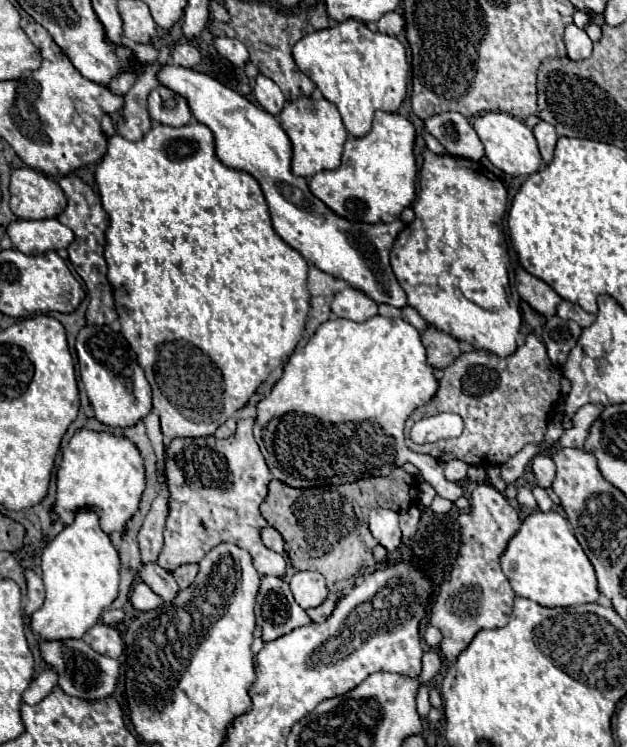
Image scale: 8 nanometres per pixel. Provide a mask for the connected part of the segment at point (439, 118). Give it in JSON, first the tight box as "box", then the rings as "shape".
{"box":[424,111,484,161],"shape":[[[452,111],[440,113],[426,119],[424,125],[446,147],[450,155],[472,161],[480,161],[484,157],[482,141],[464,115]]]}

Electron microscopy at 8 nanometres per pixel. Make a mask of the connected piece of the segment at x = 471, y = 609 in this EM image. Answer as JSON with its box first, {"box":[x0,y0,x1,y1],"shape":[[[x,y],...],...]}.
{"box":[430,485,520,663],"shape":[[[478,485],[472,491],[472,511],[460,513],[456,523],[460,533],[458,557],[454,559],[448,579],[438,587],[430,615],[430,623],[442,631],[440,653],[450,663],[456,661],[478,631],[508,625],[514,591],[500,569],[500,555],[506,549],[510,535],[518,531],[520,517],[492,485]]]}

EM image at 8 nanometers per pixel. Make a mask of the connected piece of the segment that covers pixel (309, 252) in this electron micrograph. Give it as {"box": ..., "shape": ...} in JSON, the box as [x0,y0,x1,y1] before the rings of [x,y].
{"box":[156,65,406,307],"shape":[[[162,65],[156,73],[160,85],[176,91],[188,101],[192,115],[204,123],[216,141],[216,157],[232,169],[250,173],[262,187],[272,225],[276,233],[294,247],[302,257],[314,263],[324,273],[344,279],[352,287],[364,291],[376,303],[388,303],[394,307],[406,305],[406,293],[398,285],[390,269],[390,247],[402,231],[404,221],[394,223],[350,223],[334,215],[320,199],[316,199],[306,179],[294,177],[290,171],[292,145],[280,123],[262,107],[250,103],[244,95],[222,85],[218,79],[180,65]]]}

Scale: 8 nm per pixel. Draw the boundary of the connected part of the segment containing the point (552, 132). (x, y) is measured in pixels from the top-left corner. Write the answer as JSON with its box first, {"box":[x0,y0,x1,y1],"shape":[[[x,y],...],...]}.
{"box":[534,121,558,163],"shape":[[[540,121],[534,129],[534,137],[540,145],[540,155],[542,155],[542,161],[544,163],[550,163],[552,157],[554,157],[554,147],[556,147],[556,141],[558,141],[558,135],[556,135],[556,129],[546,123],[546,121]]]}

